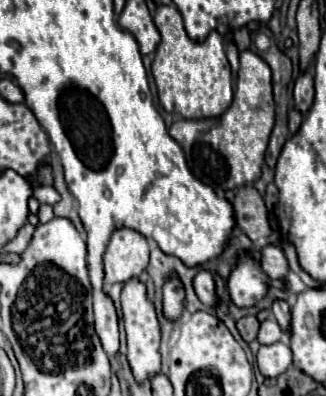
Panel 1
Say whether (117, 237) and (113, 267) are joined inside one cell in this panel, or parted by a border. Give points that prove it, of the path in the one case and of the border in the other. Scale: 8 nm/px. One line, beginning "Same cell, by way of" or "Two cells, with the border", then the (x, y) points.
Same cell, by way of (114, 252)

